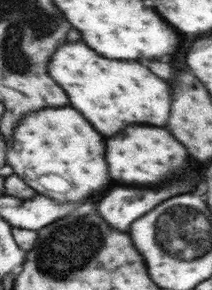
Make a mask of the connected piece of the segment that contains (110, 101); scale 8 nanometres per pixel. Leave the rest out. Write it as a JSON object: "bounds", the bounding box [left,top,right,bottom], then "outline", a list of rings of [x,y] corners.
{"bounds":[53,42,171,136],"outline":[[[71,42],[57,50],[57,58],[53,58],[53,78],[69,90],[73,108],[81,110],[81,114],[85,114],[85,118],[89,118],[89,122],[93,122],[105,136],[115,136],[131,124],[165,126],[169,118],[171,96],[169,86],[163,80],[137,62],[101,58],[83,42]]]}

